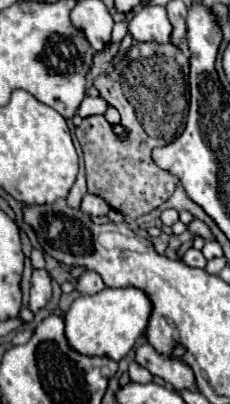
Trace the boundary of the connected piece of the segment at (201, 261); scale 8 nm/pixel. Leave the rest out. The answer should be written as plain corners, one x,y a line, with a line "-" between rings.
190,247
190,249
184,253
182,261
184,261
186,265
190,265
190,267
200,267
200,269
206,267
206,259
204,259
202,251
198,251
198,249
194,249
194,247

